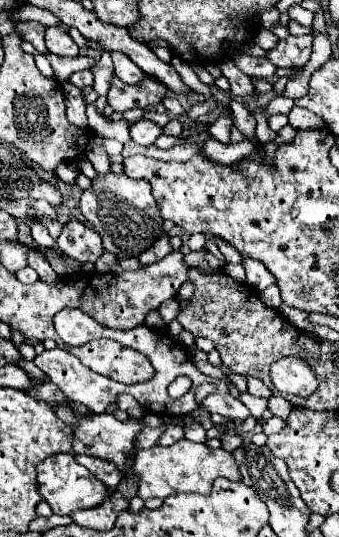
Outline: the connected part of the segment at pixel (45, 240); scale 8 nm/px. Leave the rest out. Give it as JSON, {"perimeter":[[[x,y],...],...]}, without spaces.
{"perimeter":[[[35,220],[33,224],[31,224],[31,236],[33,236],[33,240],[39,244],[39,246],[47,246],[47,248],[55,248],[55,238],[51,238],[49,236],[49,232],[47,232],[47,228],[45,228],[45,224],[43,222],[39,222],[39,220]]]}

